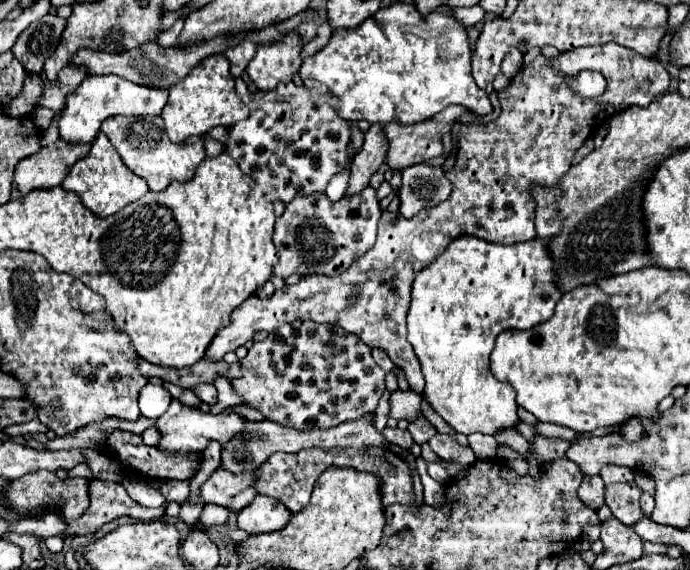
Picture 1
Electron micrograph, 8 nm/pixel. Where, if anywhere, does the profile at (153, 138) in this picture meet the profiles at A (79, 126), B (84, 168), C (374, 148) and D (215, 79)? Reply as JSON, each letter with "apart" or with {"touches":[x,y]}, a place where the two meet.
{"A":{"touches":[128,116]},"B":{"touches":[123,160]},"C":"apart","D":{"touches":[170,139]}}

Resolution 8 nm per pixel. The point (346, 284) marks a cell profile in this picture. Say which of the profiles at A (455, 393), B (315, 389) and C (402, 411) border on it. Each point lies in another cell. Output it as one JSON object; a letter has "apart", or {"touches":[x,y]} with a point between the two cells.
{"A":{"touches":[428,265]},"B":{"touches":[326,323]},"C":{"touches":[415,392]}}

